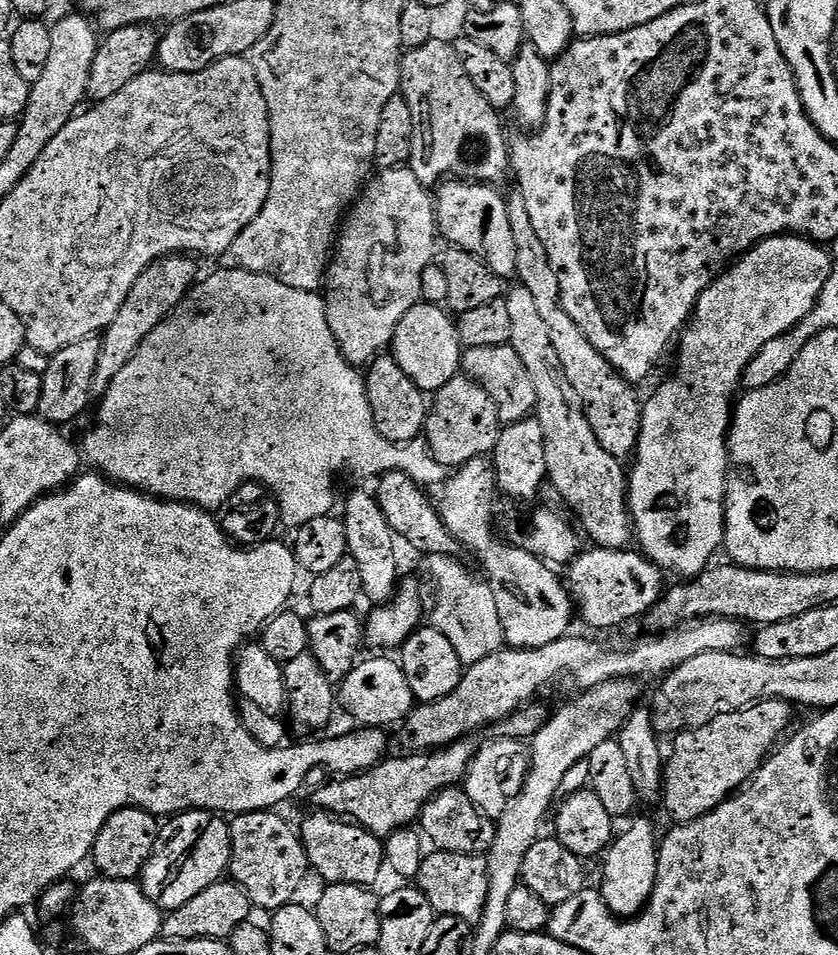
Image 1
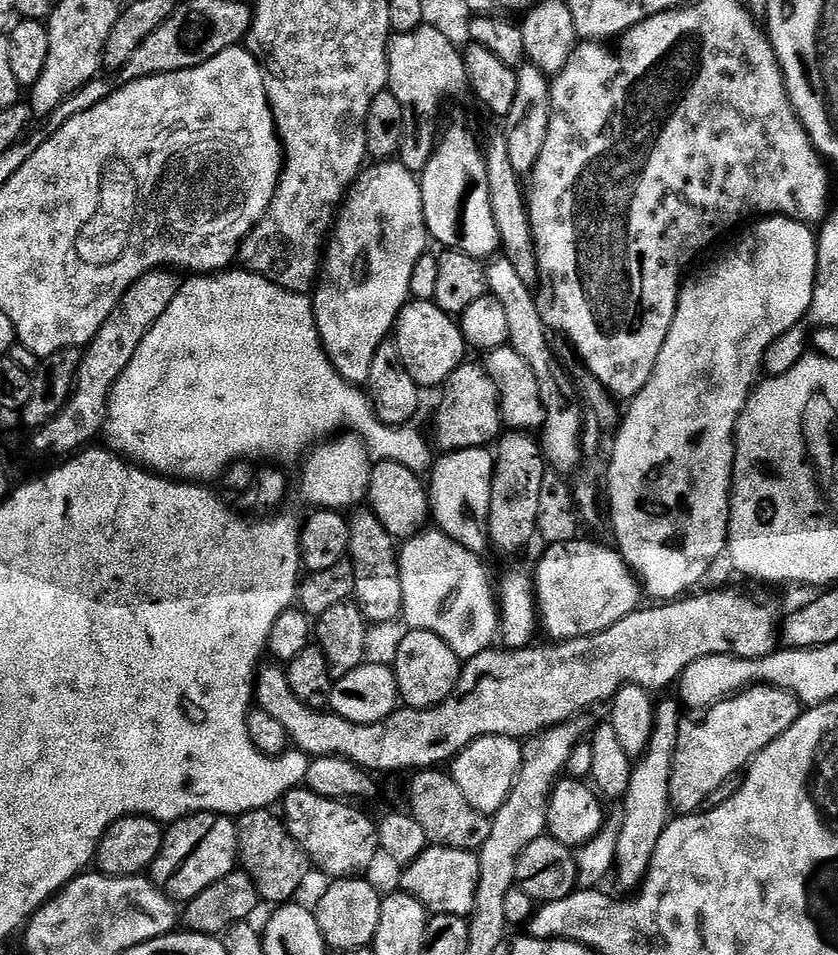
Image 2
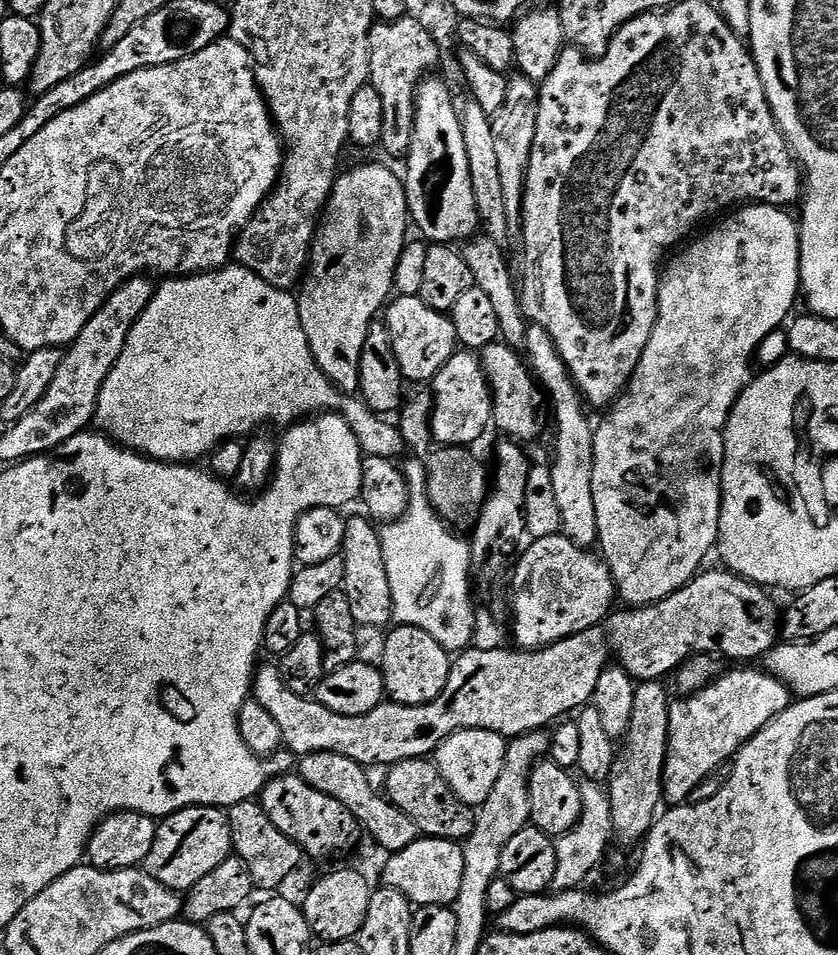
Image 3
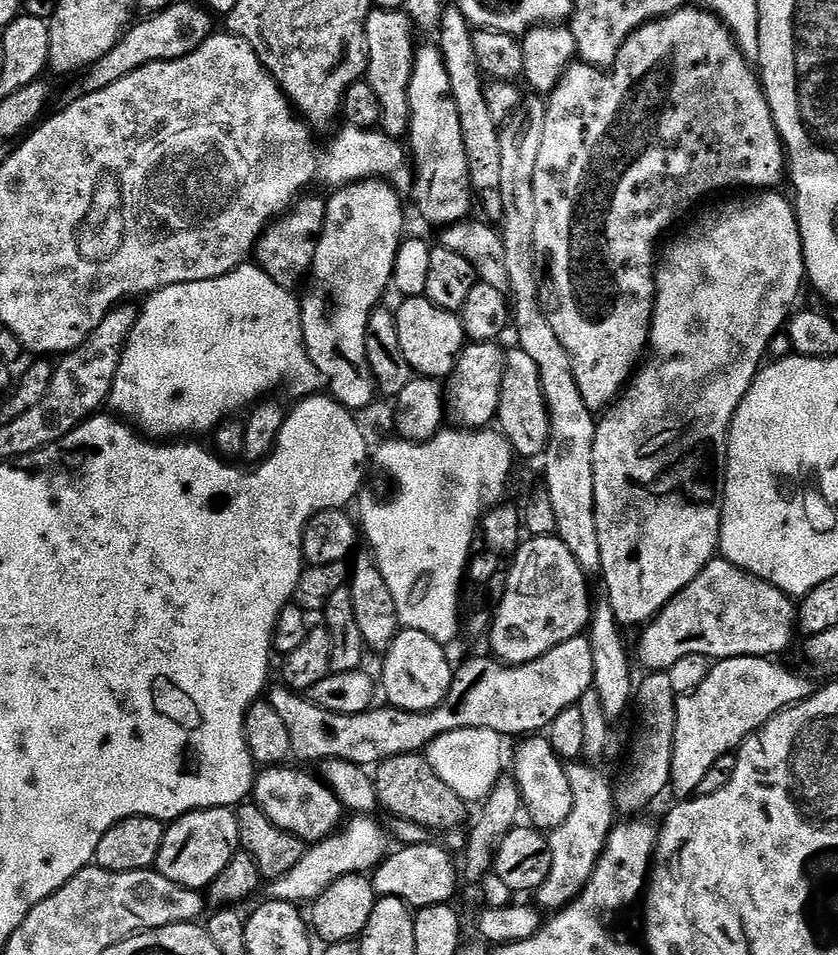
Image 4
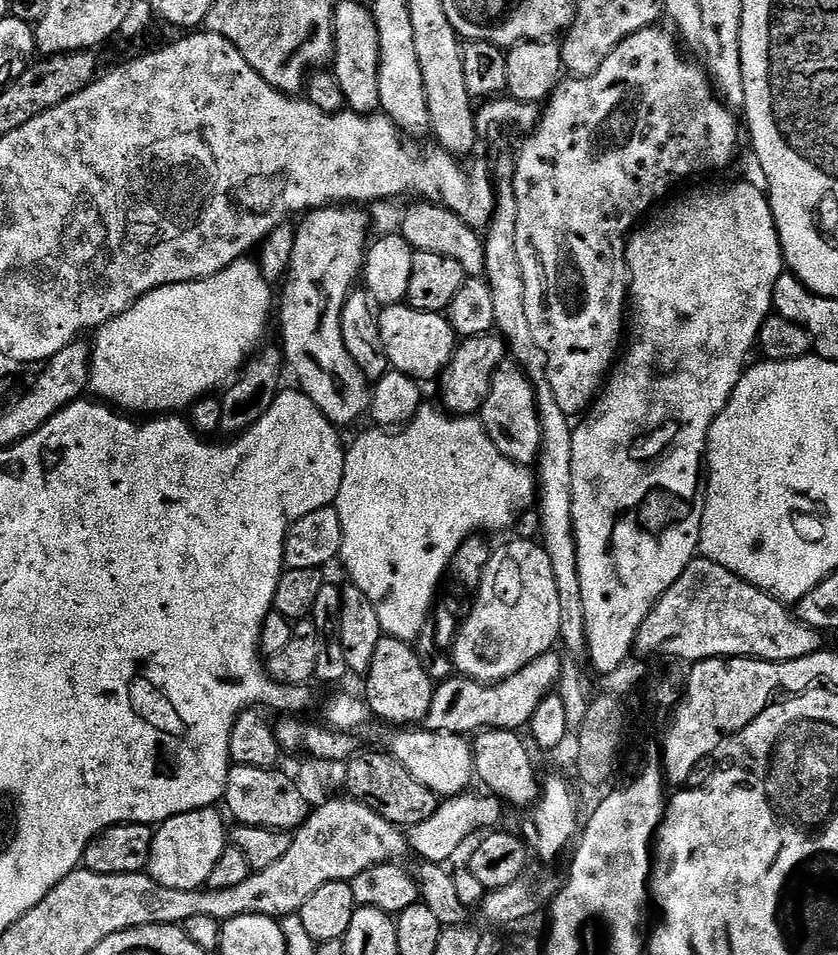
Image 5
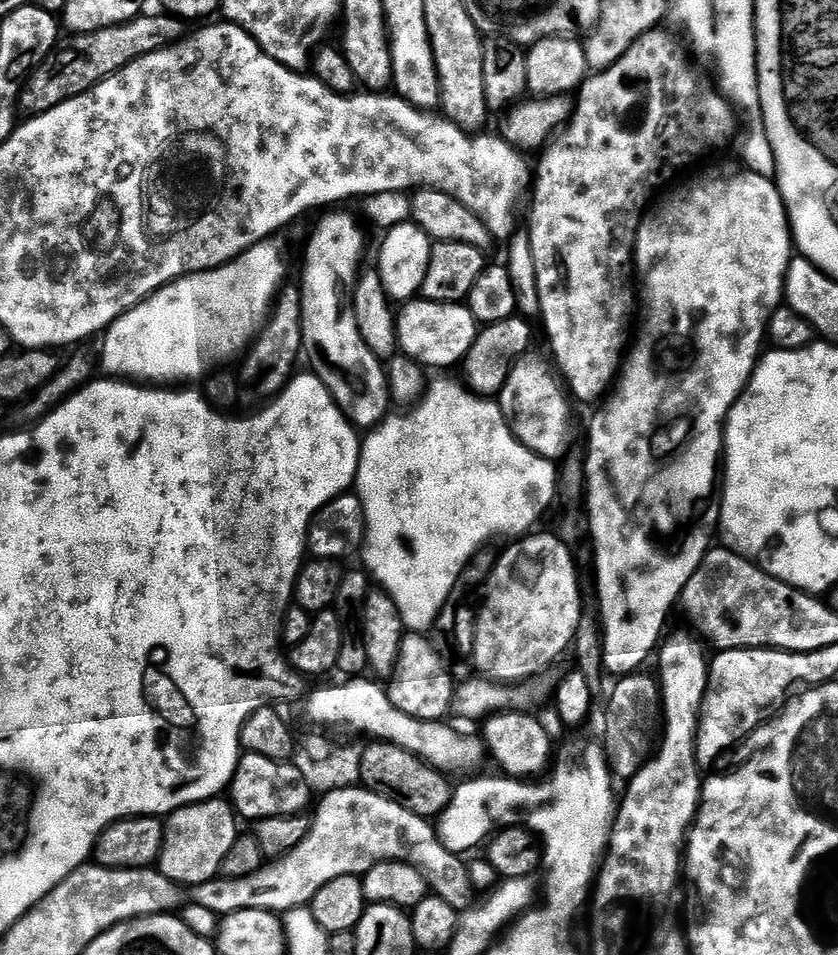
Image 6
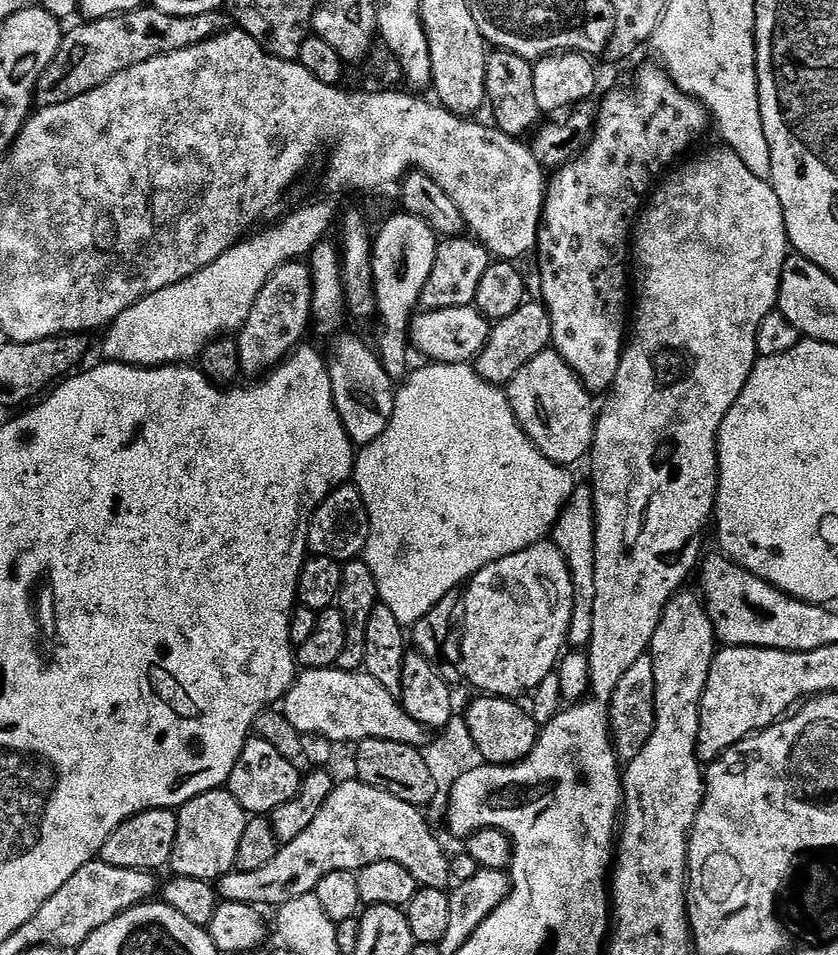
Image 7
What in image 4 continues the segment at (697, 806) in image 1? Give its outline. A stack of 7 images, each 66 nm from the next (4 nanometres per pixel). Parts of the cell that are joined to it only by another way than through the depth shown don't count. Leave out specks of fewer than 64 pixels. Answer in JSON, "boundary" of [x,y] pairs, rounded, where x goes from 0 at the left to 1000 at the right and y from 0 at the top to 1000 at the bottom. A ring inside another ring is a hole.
{"boundary":[[[877,687],[870,691],[856,691],[848,696],[851,699],[841,706],[840,713],[822,729],[808,728],[801,832],[811,834],[807,836],[825,835],[832,828],[829,825],[848,810],[850,803],[863,792],[872,793],[893,771],[911,762],[912,758],[919,756],[930,746],[969,728],[964,723],[965,716],[959,716],[963,707],[949,707],[943,701],[926,694],[931,693],[909,687]]]}

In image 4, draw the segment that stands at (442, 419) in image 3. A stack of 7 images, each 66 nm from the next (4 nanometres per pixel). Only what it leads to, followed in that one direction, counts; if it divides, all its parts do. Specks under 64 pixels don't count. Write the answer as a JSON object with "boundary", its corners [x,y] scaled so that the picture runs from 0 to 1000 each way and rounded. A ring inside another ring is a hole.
{"boundary":[[[567,358],[560,359],[550,369],[544,377],[544,386],[539,390],[537,401],[539,407],[535,406],[532,410],[532,431],[537,437],[538,443],[545,448],[555,450],[578,450],[584,447],[582,444],[593,439],[597,430],[597,409],[599,408],[599,396],[601,395],[601,378],[604,376],[603,365],[597,365],[595,359],[570,360]]]}

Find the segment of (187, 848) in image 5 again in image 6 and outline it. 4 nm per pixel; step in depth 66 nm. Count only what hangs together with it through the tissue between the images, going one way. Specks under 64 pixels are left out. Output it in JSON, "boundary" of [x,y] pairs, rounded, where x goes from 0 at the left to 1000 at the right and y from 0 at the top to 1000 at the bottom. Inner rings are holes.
{"boundary":[[[267,836],[215,846],[199,855],[189,912],[216,928],[247,926],[264,916],[284,879],[282,847]]]}

